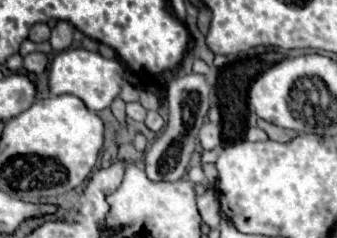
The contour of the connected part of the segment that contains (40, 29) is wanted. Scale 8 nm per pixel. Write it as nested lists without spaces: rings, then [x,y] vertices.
[[[34,24],[28,36],[32,42],[46,42],[50,38],[50,28],[46,24]]]

